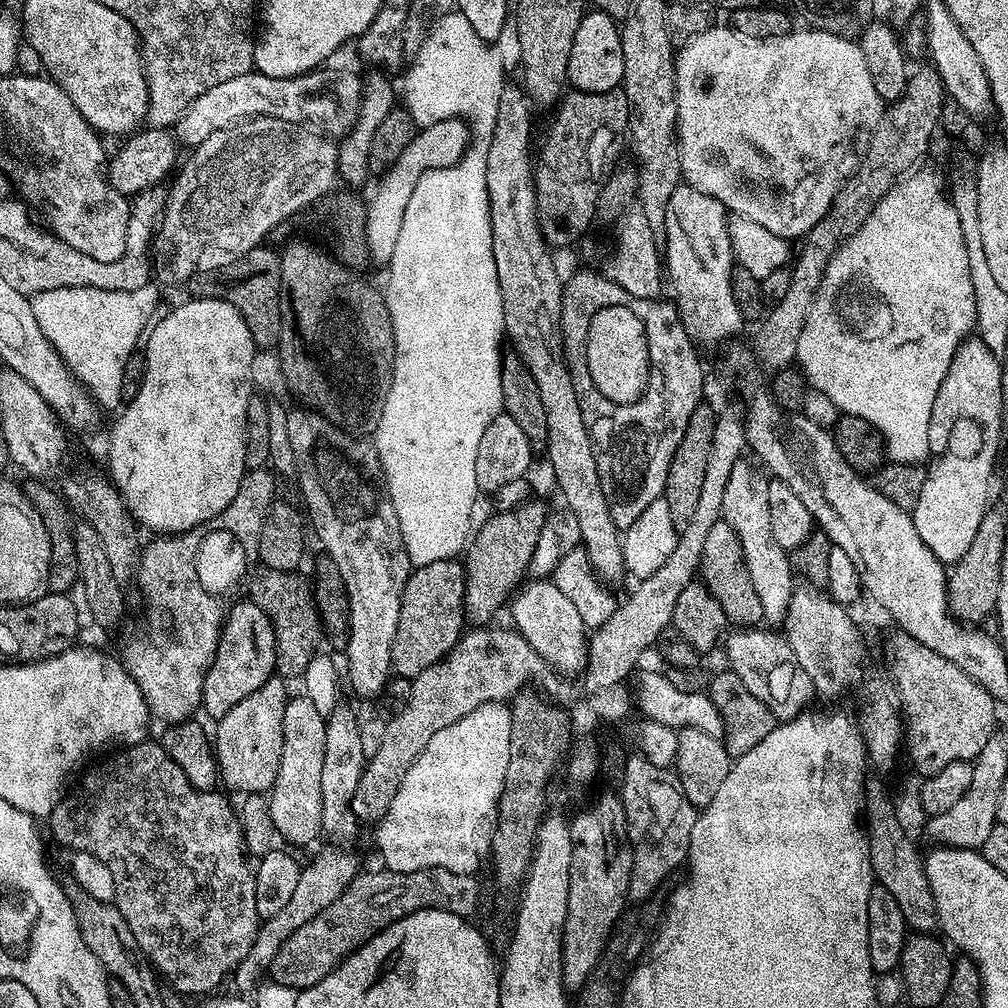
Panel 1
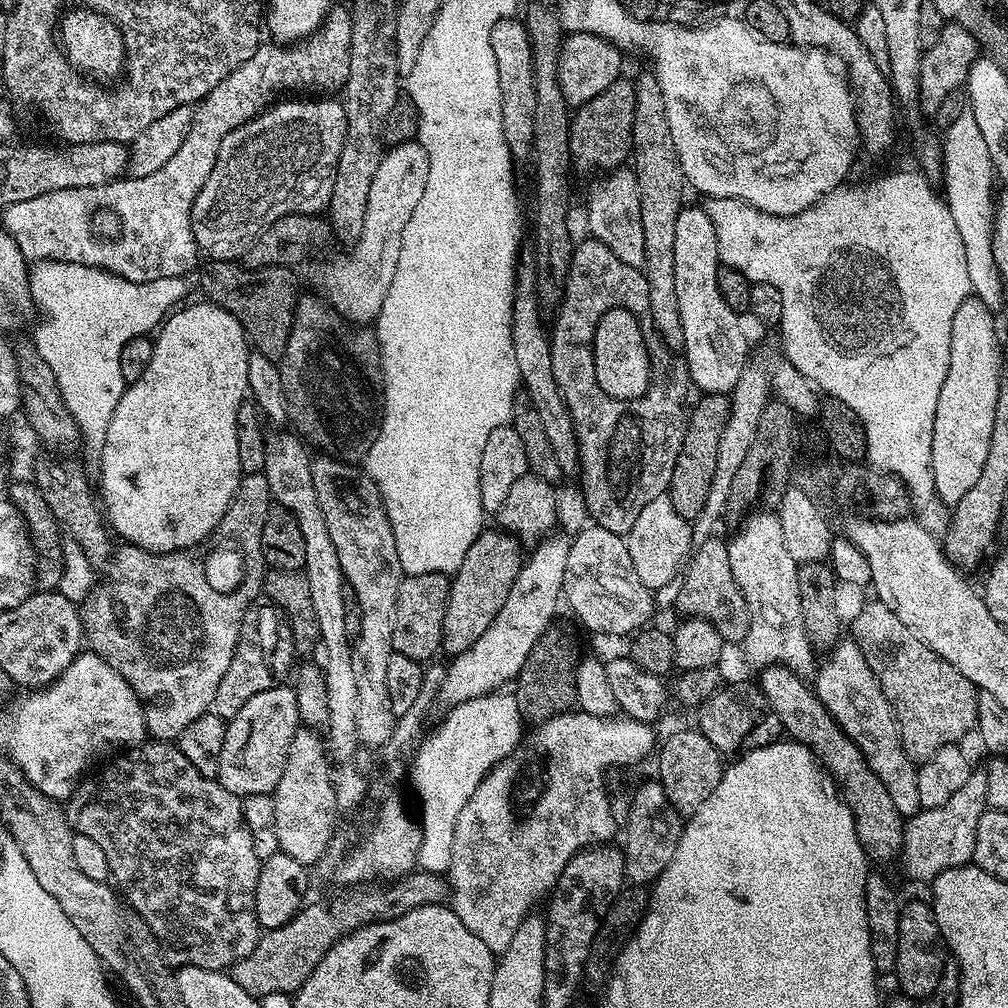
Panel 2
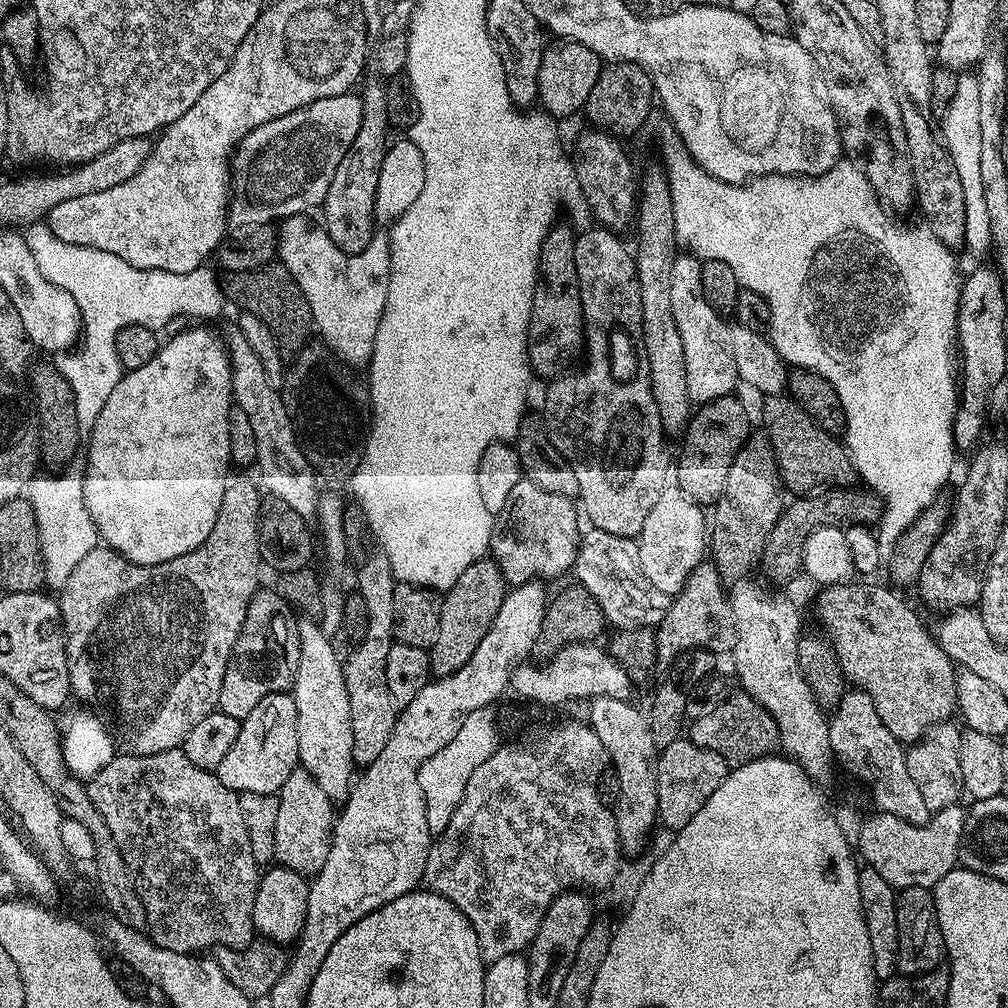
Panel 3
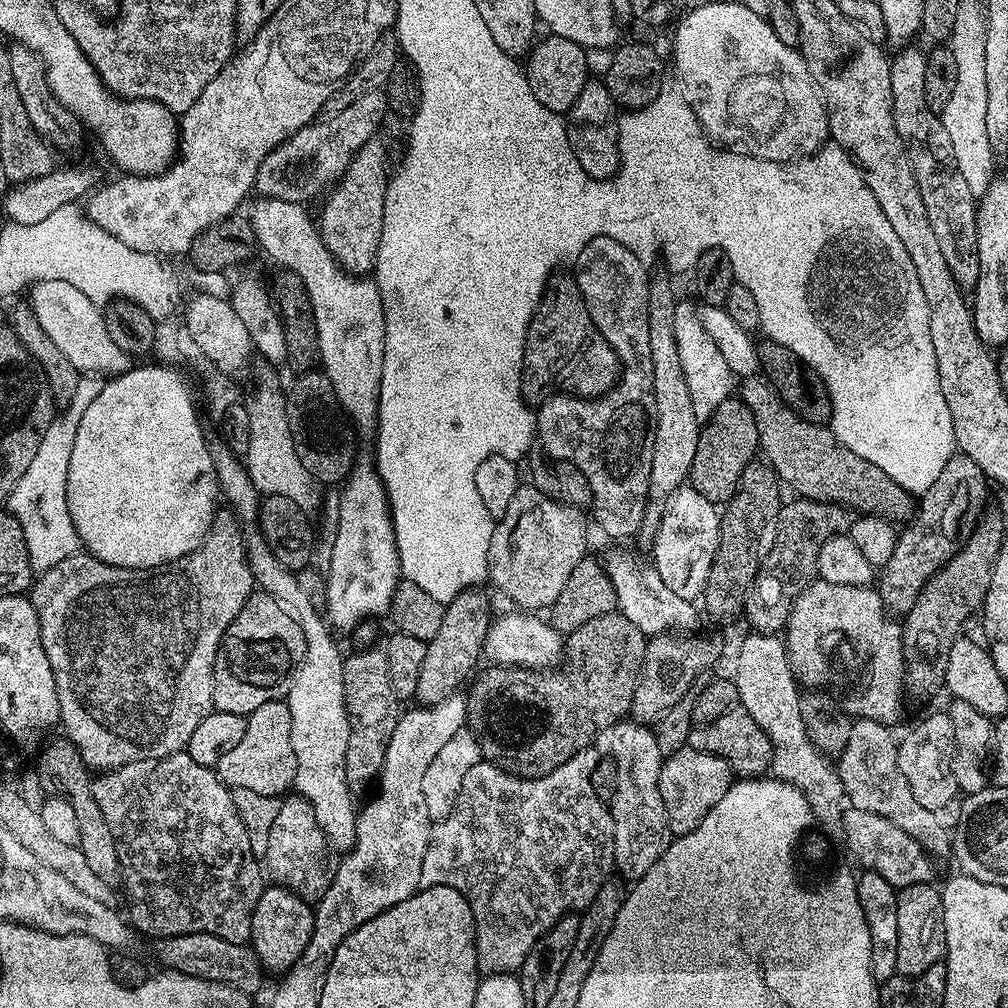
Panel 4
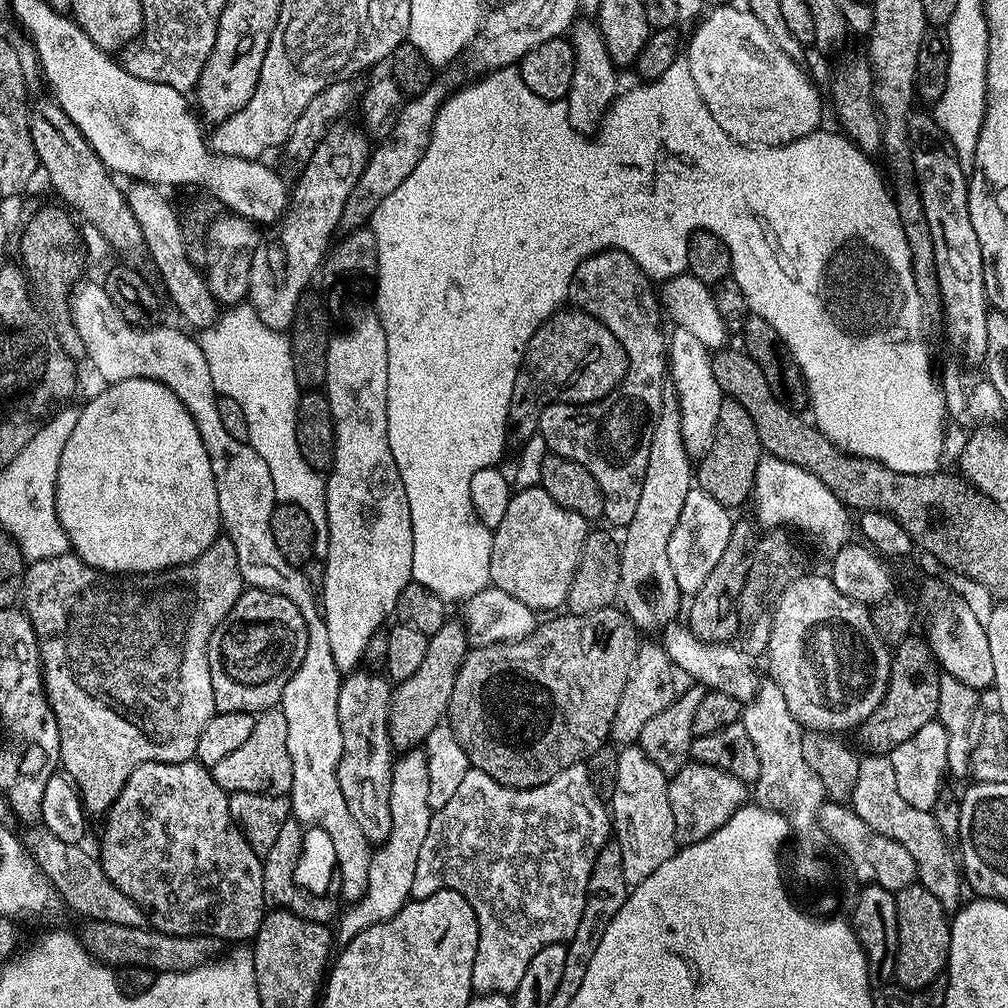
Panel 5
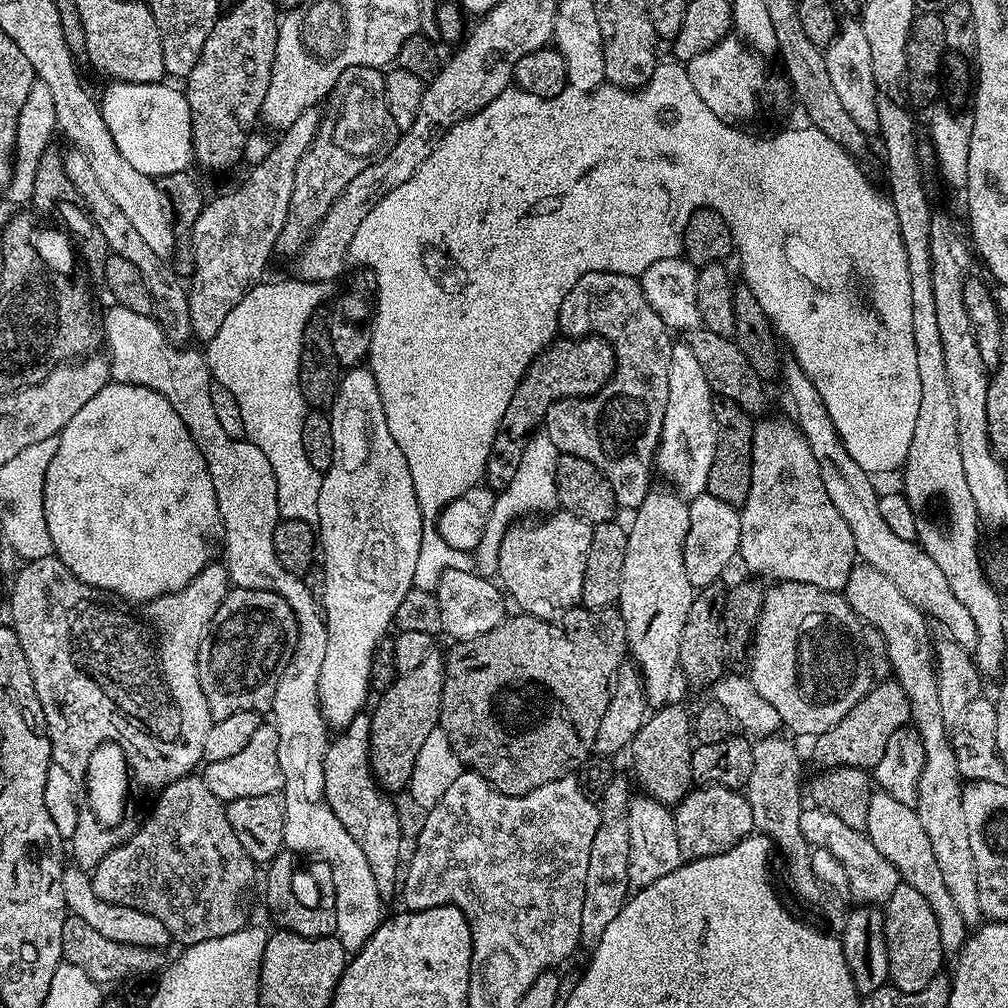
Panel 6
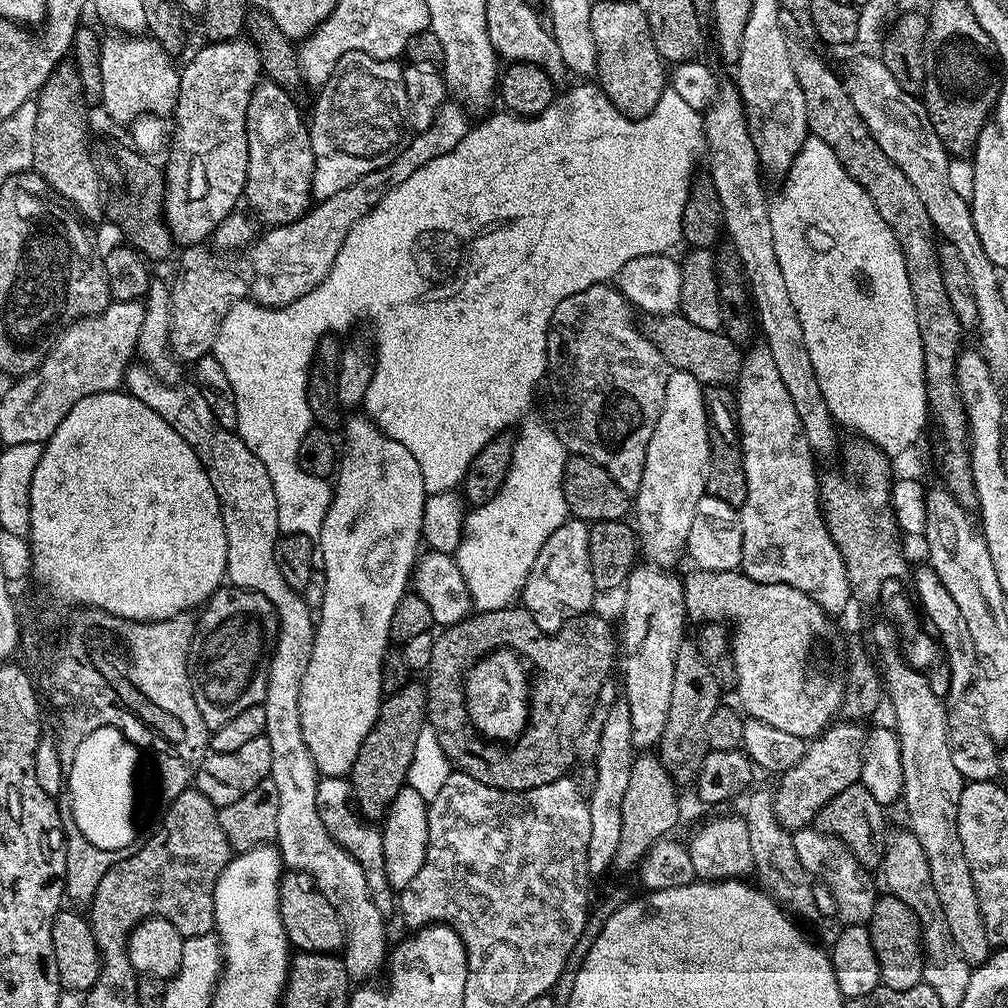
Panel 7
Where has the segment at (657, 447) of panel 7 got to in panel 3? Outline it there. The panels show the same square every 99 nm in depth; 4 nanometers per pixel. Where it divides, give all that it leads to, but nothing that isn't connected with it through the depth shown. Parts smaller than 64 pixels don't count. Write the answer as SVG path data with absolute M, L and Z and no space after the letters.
M691 254L677 255L672 271L670 290L672 291L674 322L678 322L678 334L682 334L682 354L686 354L686 386L693 405L708 404L723 396L731 396L737 391L738 377L734 358L728 349L726 328L720 325L721 313L706 302L702 292L701 261Z

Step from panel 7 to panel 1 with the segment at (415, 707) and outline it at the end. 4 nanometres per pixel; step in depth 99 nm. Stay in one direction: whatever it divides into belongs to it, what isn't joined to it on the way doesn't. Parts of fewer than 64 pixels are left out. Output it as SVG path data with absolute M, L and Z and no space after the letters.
M529 498L516 508L492 514L481 528L479 525L475 529L462 556L466 578L464 619L469 625L491 625L495 621L492 619L495 618L496 611L503 604L505 607L509 603L514 589L525 579L534 554L534 546L538 546L538 536L542 534L542 526L546 526L549 511L549 505Z

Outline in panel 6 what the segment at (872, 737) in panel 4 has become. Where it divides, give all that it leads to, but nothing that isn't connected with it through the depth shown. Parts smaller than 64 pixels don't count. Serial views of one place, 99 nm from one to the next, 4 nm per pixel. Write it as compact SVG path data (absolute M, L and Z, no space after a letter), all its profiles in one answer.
M873 791L866 817L866 835L874 842L878 854L885 856L898 870L901 881L914 886L914 890L930 902L930 910L934 910L934 918L938 918L938 935L942 938L945 954L959 953L970 935L970 928L962 922L962 914L942 878L942 870L934 859L934 846L930 846L930 838L926 838L926 829L922 827L922 818L918 818L915 807L898 802L898 798L886 791Z

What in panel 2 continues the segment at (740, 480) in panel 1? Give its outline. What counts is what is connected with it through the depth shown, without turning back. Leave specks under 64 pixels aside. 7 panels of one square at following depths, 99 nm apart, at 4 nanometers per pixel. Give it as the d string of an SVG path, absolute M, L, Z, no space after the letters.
M760 510L756 512L740 528L736 537L728 540L728 553L730 554L730 568L734 570L734 580L742 590L748 607L750 626L742 645L744 656L752 664L757 664L757 669L763 670L769 664L782 663L798 675L808 678L817 669L817 660L812 658L814 645L808 639L806 626L802 622L802 602L798 598L798 565L790 553L786 551L786 541L782 539L782 522L776 517L775 511Z

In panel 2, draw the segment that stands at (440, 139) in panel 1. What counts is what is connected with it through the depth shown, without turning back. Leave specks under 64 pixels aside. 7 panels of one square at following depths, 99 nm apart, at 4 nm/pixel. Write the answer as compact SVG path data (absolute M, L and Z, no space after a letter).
M416 140L391 145L381 155L378 170L374 170L374 182L370 182L362 234L351 245L352 252L326 261L316 272L319 295L345 320L357 326L368 326L379 316L394 282L394 270L398 270L398 254L402 254L406 222L410 222L410 214L414 214L422 199L427 177L428 155Z

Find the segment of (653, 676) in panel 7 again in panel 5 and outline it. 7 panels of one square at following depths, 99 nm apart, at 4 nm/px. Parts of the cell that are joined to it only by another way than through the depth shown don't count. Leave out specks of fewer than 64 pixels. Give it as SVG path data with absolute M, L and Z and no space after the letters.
M675 391L664 393L662 410L654 426L654 438L650 438L650 458L646 462L646 474L642 482L642 494L638 497L638 511L623 529L624 540L620 544L620 587L622 608L637 629L663 629L681 615L682 593L670 566L670 536L678 526L678 514L686 503L686 494L694 486L694 460L688 455L686 442L682 442L682 418Z

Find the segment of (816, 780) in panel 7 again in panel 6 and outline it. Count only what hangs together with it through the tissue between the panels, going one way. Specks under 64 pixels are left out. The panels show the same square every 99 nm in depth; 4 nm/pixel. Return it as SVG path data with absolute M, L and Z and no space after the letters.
M888 678L877 683L859 700L838 722L838 726L830 726L823 734L815 737L812 756L821 764L820 768L829 770L838 767L856 767L865 770L875 770L878 762L882 762L882 754L886 750L886 742L912 719L912 707L895 679Z

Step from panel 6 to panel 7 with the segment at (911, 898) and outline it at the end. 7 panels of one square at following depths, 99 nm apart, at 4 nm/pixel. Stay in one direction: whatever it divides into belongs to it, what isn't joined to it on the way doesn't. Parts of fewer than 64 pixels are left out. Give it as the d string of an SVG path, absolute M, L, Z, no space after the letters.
M891 894L877 895L874 912L866 925L874 958L878 958L881 985L890 990L910 990L924 979L924 948L920 945L920 923L904 902Z

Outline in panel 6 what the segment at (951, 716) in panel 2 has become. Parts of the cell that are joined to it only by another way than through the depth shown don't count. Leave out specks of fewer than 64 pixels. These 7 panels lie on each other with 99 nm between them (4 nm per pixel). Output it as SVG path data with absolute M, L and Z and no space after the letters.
M789 580L779 581L775 585L773 592L769 591L764 597L764 607L760 610L760 618L756 621L756 630L754 633L754 643L750 648L750 657L752 656L752 672L750 671L751 682L758 694L770 702L780 715L781 725L787 727L792 732L797 732L800 736L809 736L815 738L830 730L830 726L838 726L850 710L865 696L872 687L874 687L874 677L872 668L869 664L869 657L866 655L865 643L862 639L862 621L856 615L856 611L844 600L843 595L838 592L827 592L818 590L818 586L810 586L806 582L790 582Z

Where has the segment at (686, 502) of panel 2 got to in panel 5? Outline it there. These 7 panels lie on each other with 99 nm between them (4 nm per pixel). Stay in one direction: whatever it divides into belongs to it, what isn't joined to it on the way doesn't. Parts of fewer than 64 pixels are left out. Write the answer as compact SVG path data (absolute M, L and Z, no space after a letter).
M725 398L718 410L714 442L695 469L695 483L723 508L736 510L739 504L749 503L761 459L762 449L754 418L750 418L750 414L746 414L744 407L738 406L738 402Z

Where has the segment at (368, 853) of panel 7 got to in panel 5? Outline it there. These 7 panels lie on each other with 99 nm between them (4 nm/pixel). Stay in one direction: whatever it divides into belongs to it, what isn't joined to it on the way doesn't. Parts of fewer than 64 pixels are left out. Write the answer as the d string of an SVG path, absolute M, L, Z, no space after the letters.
M353 670L341 679L338 694L338 722L342 726L342 758L336 767L338 786L342 786L342 798L346 798L346 806L366 834L369 844L379 846L390 834L392 819L390 818L390 782L394 749L390 742L390 702L394 691L393 685L379 671Z

